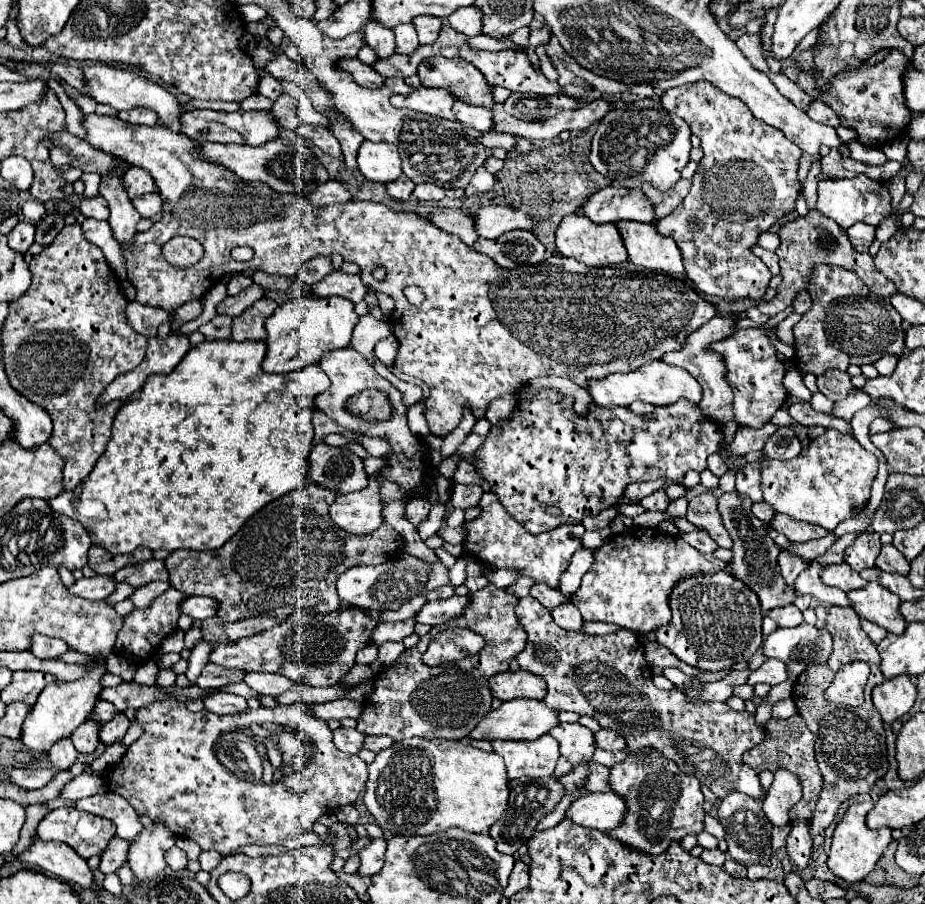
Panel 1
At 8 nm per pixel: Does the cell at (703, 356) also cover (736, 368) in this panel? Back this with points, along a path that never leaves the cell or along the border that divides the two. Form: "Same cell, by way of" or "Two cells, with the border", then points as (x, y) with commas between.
Two cells, with the border (736, 330), (726, 339), (710, 344), (711, 351), (714, 351), (722, 358), (726, 367), (725, 377), (732, 391), (730, 407)

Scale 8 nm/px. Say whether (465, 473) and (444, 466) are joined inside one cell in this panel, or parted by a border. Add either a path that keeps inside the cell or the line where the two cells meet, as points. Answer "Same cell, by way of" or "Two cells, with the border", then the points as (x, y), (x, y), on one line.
Two cells, with the border (453, 480), (455, 469), (457, 468), (457, 465), (459, 464), (459, 461), (461, 461), (462, 458)

